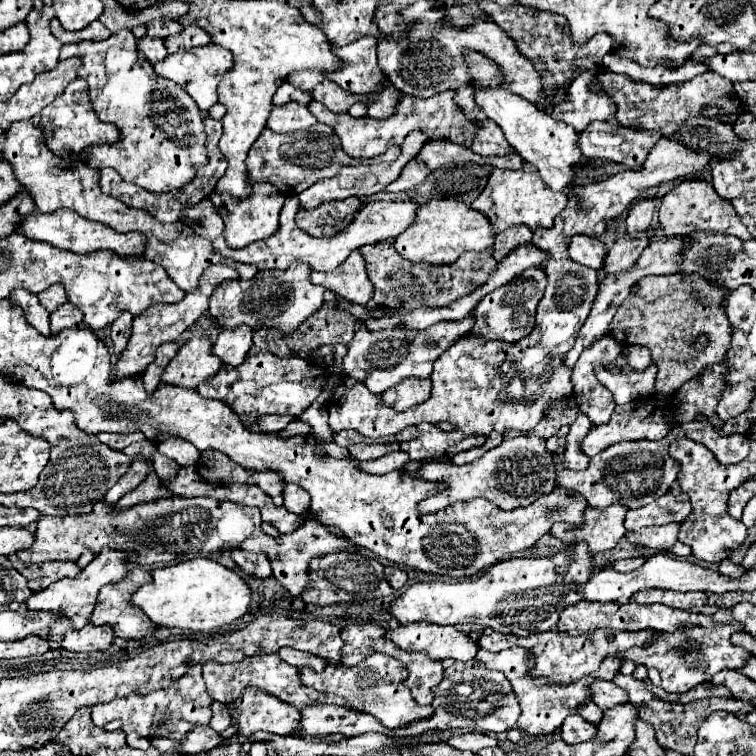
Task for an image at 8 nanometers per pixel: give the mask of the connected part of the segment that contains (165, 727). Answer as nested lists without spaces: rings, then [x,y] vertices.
[[[194,665],[190,673],[182,675],[178,681],[172,681],[170,687],[158,689],[154,693],[138,695],[132,693],[130,697],[122,697],[118,701],[110,701],[106,705],[94,705],[92,709],[92,721],[98,727],[104,727],[106,723],[118,719],[122,723],[124,733],[138,733],[140,737],[170,737],[170,739],[182,739],[194,723],[208,723],[212,719],[210,709],[212,697],[206,691],[204,679],[202,679],[202,665]]]

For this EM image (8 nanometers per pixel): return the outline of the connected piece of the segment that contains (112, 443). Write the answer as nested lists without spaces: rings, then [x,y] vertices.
[[[134,431],[134,433],[98,433],[98,439],[108,445],[110,449],[116,449],[116,451],[122,451],[126,445],[134,443],[134,441],[142,441],[146,439],[142,433]]]

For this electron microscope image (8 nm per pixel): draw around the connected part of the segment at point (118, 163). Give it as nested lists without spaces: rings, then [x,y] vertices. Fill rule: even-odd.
[[[122,29],[106,41],[68,43],[62,47],[60,59],[68,57],[80,57],[84,61],[78,75],[88,83],[88,95],[96,117],[114,123],[122,135],[122,143],[118,145],[86,149],[88,157],[80,153],[80,161],[94,169],[112,167],[124,181],[132,181],[154,193],[174,191],[190,183],[196,171],[208,161],[202,111],[178,83],[154,73],[152,63],[146,63],[138,53],[132,31]],[[102,93],[104,101],[96,101]]]

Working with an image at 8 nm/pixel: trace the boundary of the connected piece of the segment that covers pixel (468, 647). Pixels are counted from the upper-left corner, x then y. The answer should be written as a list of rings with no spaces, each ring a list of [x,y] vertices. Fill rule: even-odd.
[[[416,621],[388,629],[386,639],[394,641],[404,651],[426,653],[430,659],[450,657],[456,661],[470,661],[478,651],[478,645],[468,639],[466,633],[452,625],[434,625],[428,621]]]

